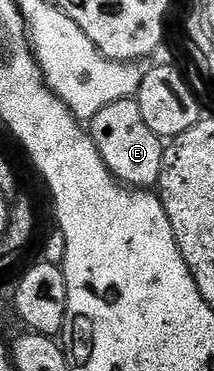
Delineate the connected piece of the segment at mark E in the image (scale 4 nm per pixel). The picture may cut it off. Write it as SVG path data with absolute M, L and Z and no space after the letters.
M131 98L112 102L100 110L88 122L88 135L94 141L104 166L108 166L111 176L131 188L150 190L157 185L162 169L162 149L164 141L144 122L137 99Z

